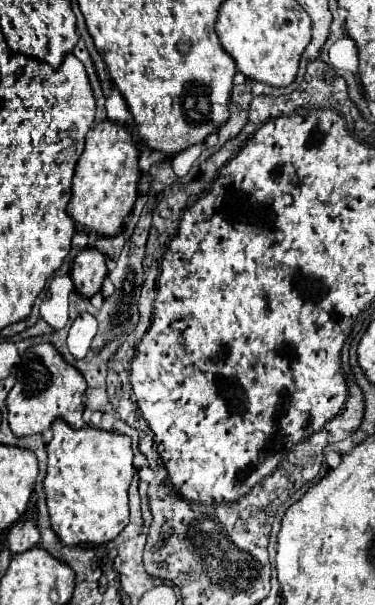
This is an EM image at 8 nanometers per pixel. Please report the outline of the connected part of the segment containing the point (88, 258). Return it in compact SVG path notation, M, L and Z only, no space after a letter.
M85 247L77 253L71 267L71 279L77 293L83 297L93 297L101 289L103 279L107 277L105 259L107 257L95 247Z

